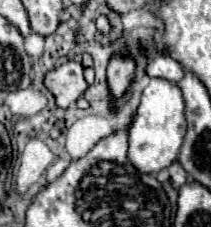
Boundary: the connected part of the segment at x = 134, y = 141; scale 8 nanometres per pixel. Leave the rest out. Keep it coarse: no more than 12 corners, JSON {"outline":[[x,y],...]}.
{"outline":[[150,78],[128,128],[140,174],[168,168],[186,118],[180,88]]}

